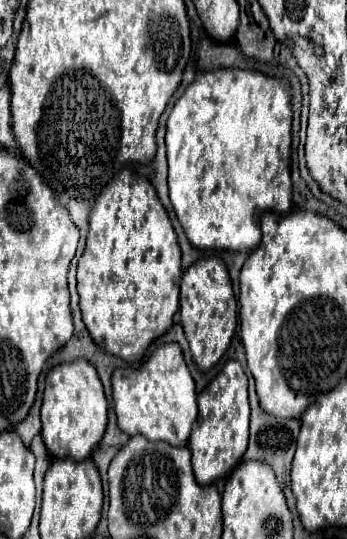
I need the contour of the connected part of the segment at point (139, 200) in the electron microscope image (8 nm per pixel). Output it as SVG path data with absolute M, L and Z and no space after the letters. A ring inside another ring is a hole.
M130 169L120 171L116 177L112 177L112 181L108 181L108 185L96 197L88 221L90 229L86 237L86 249L78 261L82 319L98 347L132 363L142 359L148 345L172 327L174 313L178 311L182 277L178 237L152 183Z

